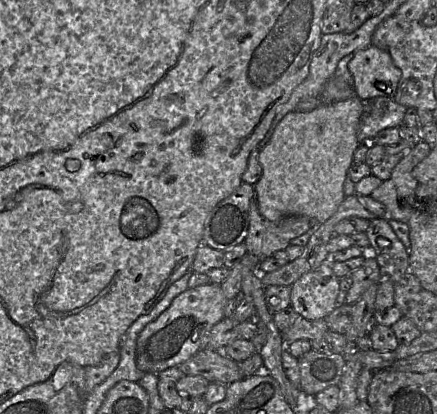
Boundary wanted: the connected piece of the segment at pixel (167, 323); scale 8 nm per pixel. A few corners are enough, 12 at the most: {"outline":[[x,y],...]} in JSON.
{"outline":[[219,284],[188,288],[136,341],[145,373],[178,367],[231,317]]}

